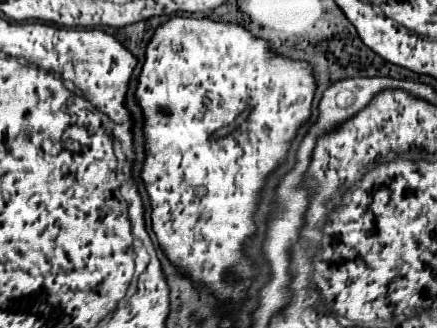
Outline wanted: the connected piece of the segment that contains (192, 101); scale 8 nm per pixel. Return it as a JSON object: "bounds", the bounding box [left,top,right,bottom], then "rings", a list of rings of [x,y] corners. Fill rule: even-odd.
{"bounds":[137,17,315,301],"rings":[[[171,17],[167,23],[163,23],[161,27],[157,27],[155,35],[151,37],[147,51],[145,51],[145,65],[141,69],[141,77],[139,77],[139,85],[137,85],[137,101],[145,113],[145,149],[147,149],[147,157],[145,157],[145,165],[141,169],[141,177],[145,181],[147,193],[151,197],[151,221],[153,221],[153,231],[161,243],[161,247],[165,249],[167,257],[173,261],[173,265],[177,265],[181,271],[185,271],[193,281],[201,281],[203,285],[207,285],[208,290],[220,300],[233,299],[239,301],[245,295],[245,289],[251,283],[253,277],[253,267],[251,263],[241,255],[241,247],[245,243],[245,239],[249,235],[255,233],[255,225],[253,225],[253,211],[255,211],[255,203],[257,203],[257,195],[261,191],[261,187],[265,185],[265,177],[285,159],[289,141],[295,137],[297,127],[309,119],[311,115],[311,99],[313,99],[313,91],[315,91],[315,79],[311,73],[311,67],[307,63],[297,63],[297,61],[287,61],[283,57],[275,57],[269,49],[269,45],[261,39],[253,39],[253,35],[243,29],[241,25],[233,25],[233,23],[219,23],[219,21],[211,21],[211,19],[193,19],[193,17]],[[225,271],[235,271],[235,275],[241,277],[239,285],[231,285],[231,283],[223,283],[223,273]]]}

